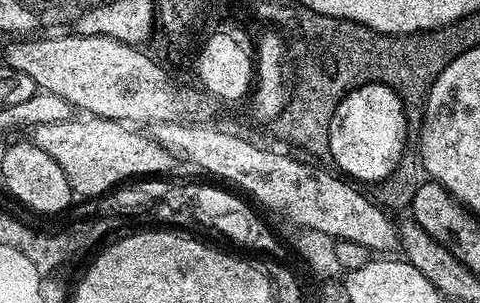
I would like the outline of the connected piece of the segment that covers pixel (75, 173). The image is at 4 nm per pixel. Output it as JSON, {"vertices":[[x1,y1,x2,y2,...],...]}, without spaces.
{"vertices":[[78,115,66,122,33,126,32,140,44,155,56,159,60,171,64,171,68,179,71,194,82,199,101,198,131,179,166,175,176,165,174,158,152,136,134,129,137,128,121,121]]}

